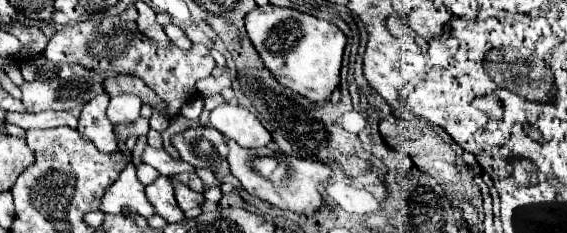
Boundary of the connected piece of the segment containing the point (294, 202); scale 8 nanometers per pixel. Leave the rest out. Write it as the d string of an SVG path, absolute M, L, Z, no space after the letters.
M229 142L229 156L227 156L227 162L231 166L231 174L241 182L241 186L255 198L261 198L281 210L291 210L291 212L297 212L297 214L315 214L319 208L325 206L325 200L319 192L319 186L329 178L331 170L317 162L317 160L305 160L305 158L291 158L291 164L289 164L289 176L279 184L275 186L269 178L263 178L261 174L257 174L253 170L253 160L259 158L259 156L271 156L273 152L269 148L259 148L259 150L247 150L247 148L241 148L237 142Z

